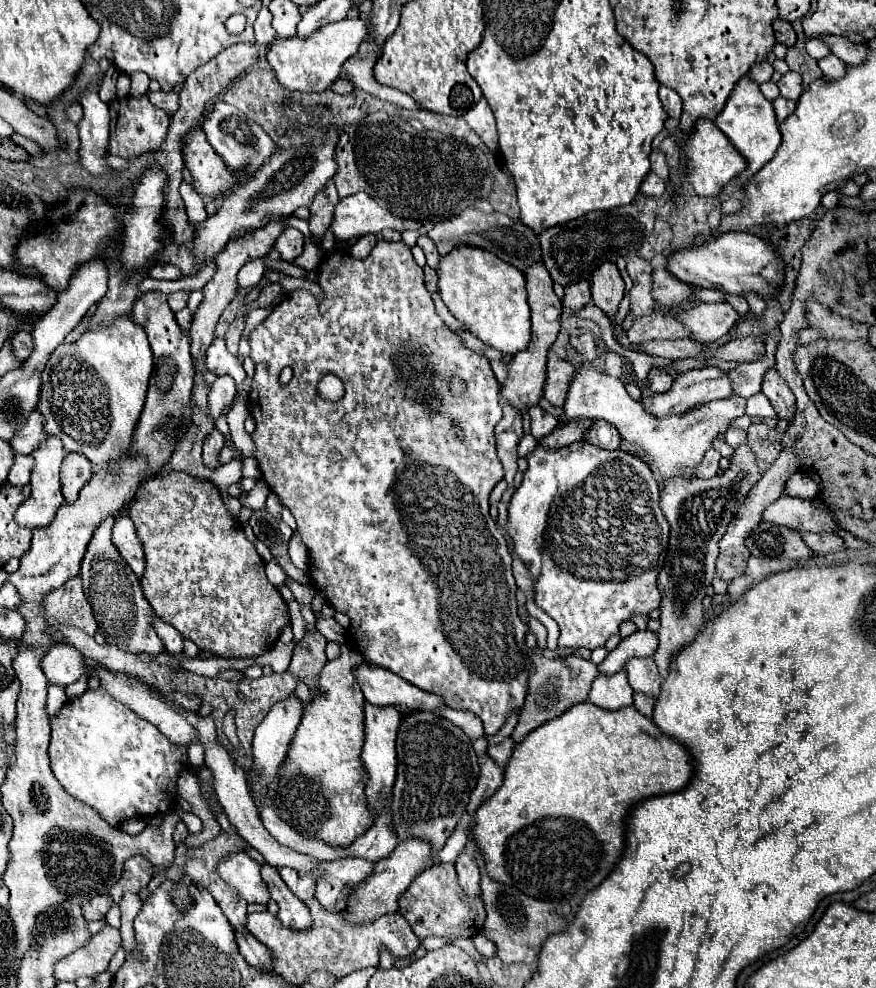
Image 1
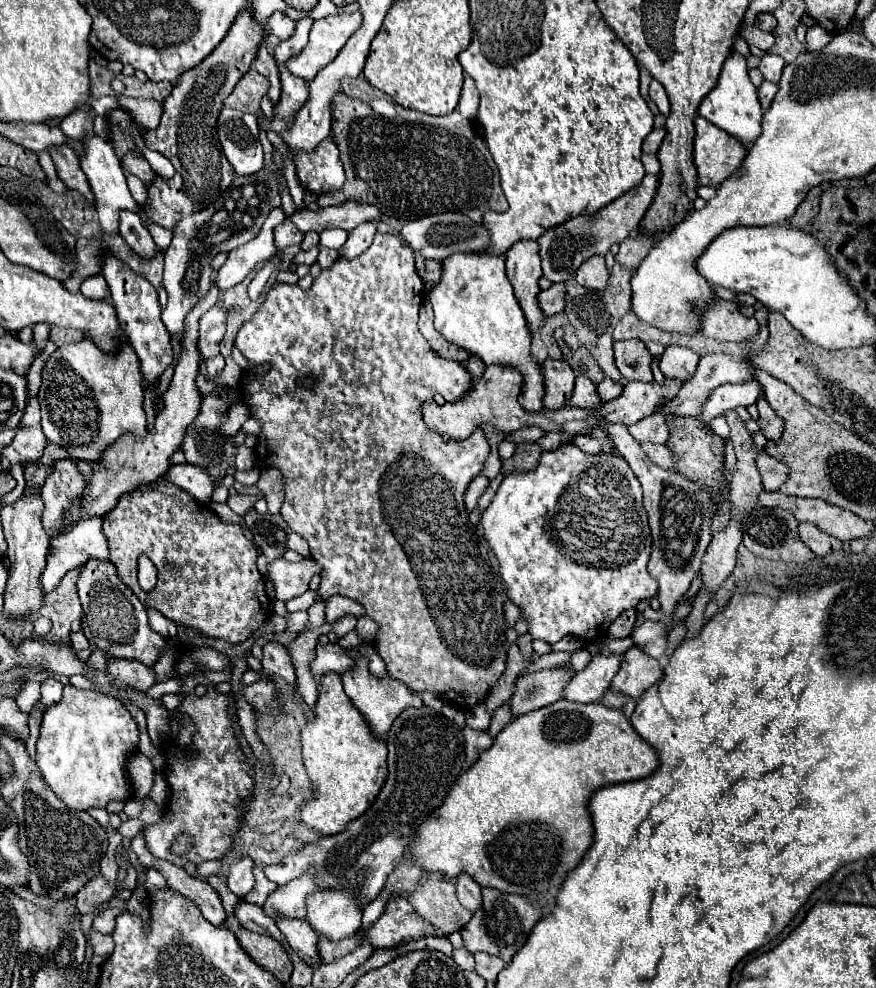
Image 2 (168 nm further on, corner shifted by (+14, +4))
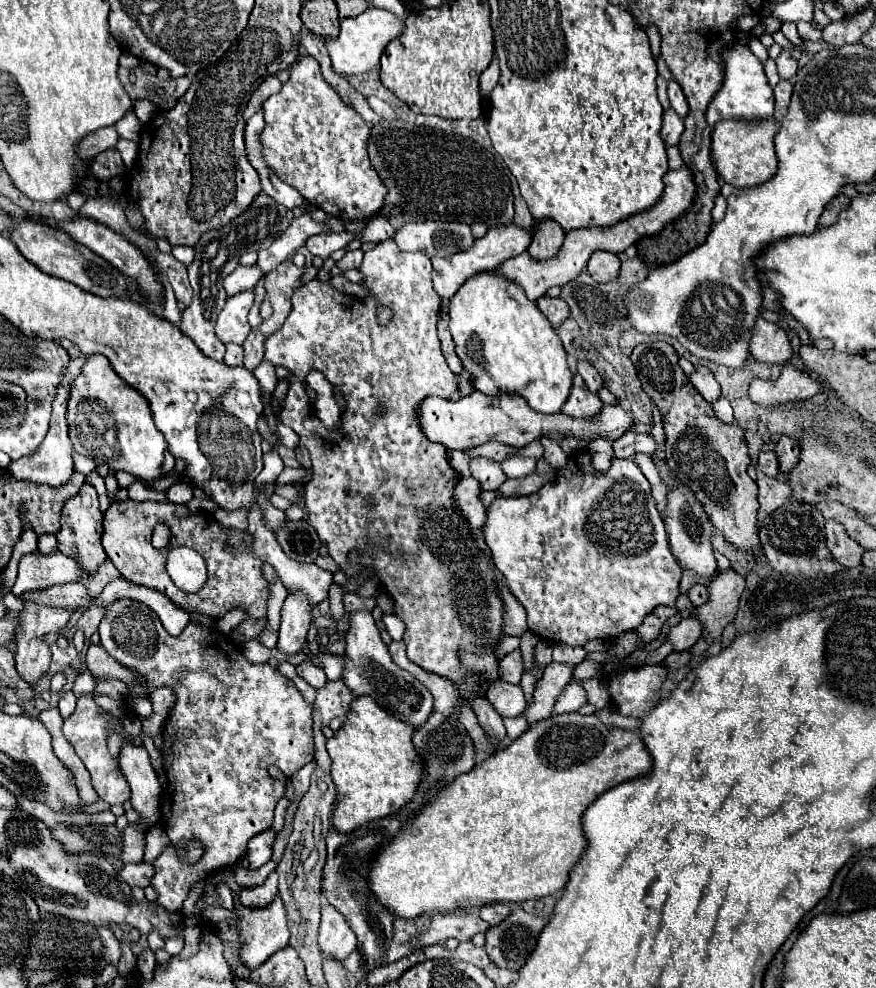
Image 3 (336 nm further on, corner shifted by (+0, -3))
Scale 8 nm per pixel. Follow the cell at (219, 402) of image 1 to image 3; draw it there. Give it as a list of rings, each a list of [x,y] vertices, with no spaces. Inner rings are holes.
[[[229,342],[227,352],[225,352],[225,362],[227,366],[239,366],[243,362],[243,348],[239,344]]]

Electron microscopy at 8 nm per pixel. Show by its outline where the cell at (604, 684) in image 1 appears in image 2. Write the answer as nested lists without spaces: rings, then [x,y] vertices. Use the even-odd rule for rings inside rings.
[[[595,655],[591,659],[589,667],[585,667],[581,673],[575,673],[575,677],[565,687],[565,699],[577,701],[577,703],[591,703],[601,701],[605,691],[611,685],[611,679],[615,677],[621,663],[621,655]]]

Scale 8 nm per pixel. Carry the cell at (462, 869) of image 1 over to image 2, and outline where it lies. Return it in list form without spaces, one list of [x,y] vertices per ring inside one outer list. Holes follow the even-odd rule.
[[[461,873],[455,879],[455,885],[457,885],[457,899],[463,903],[463,907],[475,911],[481,905],[481,887],[467,873]]]

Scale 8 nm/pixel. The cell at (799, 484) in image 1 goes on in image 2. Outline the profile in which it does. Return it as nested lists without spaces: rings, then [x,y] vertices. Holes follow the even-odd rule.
[[[767,453],[757,455],[757,469],[761,473],[763,479],[763,487],[765,491],[779,491],[779,487],[787,481],[789,477],[789,467],[773,457],[769,457]]]

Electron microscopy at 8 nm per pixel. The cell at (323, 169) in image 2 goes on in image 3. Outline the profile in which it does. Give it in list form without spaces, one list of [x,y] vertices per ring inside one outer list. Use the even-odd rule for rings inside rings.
[[[303,56],[291,66],[291,78],[283,84],[281,92],[269,96],[263,102],[265,112],[265,128],[259,134],[261,138],[261,154],[267,162],[267,168],[283,182],[297,188],[305,200],[327,212],[329,216],[339,216],[341,220],[367,220],[383,208],[387,186],[379,178],[377,170],[369,162],[367,144],[371,136],[371,128],[351,106],[347,106],[335,90],[323,80],[319,62],[313,56]]]

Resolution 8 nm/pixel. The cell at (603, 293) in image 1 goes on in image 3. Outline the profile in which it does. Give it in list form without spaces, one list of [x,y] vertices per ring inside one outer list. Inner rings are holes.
[[[597,250],[593,252],[593,256],[587,262],[587,270],[589,274],[597,280],[597,282],[611,282],[619,276],[619,258],[613,252],[605,252],[605,250]]]

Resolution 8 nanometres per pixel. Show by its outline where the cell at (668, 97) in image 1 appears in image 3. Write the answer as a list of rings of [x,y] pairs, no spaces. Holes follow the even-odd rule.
[[[669,80],[669,102],[671,102],[671,106],[675,108],[675,112],[677,112],[681,118],[687,116],[687,110],[689,110],[687,98],[685,98],[681,86],[679,86],[675,80]]]

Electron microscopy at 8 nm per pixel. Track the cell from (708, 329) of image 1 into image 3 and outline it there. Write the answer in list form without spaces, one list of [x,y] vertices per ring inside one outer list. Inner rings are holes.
[[[765,318],[757,320],[749,350],[755,360],[769,364],[785,364],[793,356],[787,332],[779,324],[767,322]]]

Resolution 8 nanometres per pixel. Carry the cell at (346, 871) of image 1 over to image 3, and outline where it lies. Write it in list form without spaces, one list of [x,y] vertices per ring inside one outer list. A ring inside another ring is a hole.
[[[275,896],[273,904],[267,908],[245,908],[235,904],[237,910],[237,928],[239,928],[239,958],[241,962],[253,970],[257,966],[261,966],[267,958],[271,958],[277,950],[283,950],[287,946],[287,936],[289,936],[289,928],[287,928],[287,912],[283,906],[283,900],[279,896]]]

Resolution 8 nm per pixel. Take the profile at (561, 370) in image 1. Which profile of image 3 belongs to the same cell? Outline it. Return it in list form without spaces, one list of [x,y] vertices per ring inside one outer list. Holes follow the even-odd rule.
[[[575,374],[571,396],[563,404],[561,412],[567,416],[573,416],[573,418],[593,418],[601,412],[601,408],[603,408],[603,402],[599,400],[599,396],[589,392],[583,378],[579,378],[579,374]]]

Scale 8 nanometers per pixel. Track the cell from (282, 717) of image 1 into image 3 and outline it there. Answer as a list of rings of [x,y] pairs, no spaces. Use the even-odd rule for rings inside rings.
[[[303,592],[287,594],[281,608],[281,628],[277,648],[285,654],[295,654],[303,648],[309,624],[311,624],[311,602]]]

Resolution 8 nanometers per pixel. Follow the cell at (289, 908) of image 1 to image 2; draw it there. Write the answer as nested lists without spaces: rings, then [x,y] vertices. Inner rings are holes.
[[[277,917],[275,925],[285,935],[289,947],[311,967],[317,967],[317,933],[305,919],[291,919],[291,917]]]

